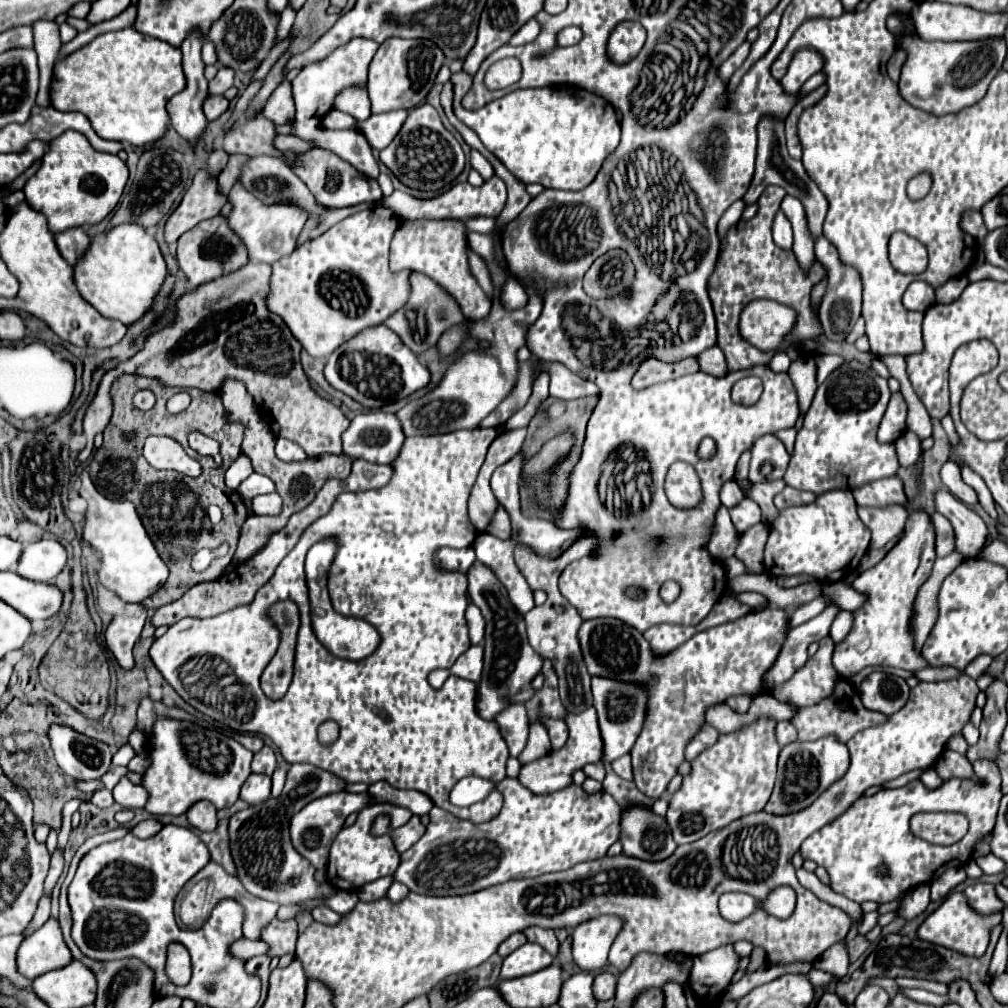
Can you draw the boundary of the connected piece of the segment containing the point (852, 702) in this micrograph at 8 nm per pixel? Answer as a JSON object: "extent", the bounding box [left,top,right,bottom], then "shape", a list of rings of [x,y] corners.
{"extent":[791,679,887,743],"shape":[[[843,679],[837,681],[835,693],[831,697],[823,699],[821,703],[817,703],[813,707],[795,707],[795,709],[797,709],[797,715],[793,717],[791,723],[799,731],[799,741],[813,741],[813,739],[825,737],[825,735],[837,735],[839,741],[847,743],[857,731],[887,721],[887,717],[883,713],[875,713],[875,711],[865,709],[857,691],[849,683],[845,683]]]}

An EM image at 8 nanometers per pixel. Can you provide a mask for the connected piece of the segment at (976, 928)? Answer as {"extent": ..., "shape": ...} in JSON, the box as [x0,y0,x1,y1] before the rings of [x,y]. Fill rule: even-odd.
{"extent":[917,891,1001,957],"shape":[[[953,891],[939,909],[935,909],[917,929],[917,937],[925,939],[929,943],[937,943],[955,951],[961,951],[963,955],[981,957],[989,945],[989,931],[991,927],[1001,923],[1001,915],[977,915],[977,911],[969,911],[969,905],[965,903],[963,891]]]}

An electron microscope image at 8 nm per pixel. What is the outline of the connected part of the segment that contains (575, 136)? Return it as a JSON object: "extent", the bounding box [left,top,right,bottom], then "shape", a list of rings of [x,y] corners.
{"extent":[451,71,619,191],"shape":[[[465,71],[453,73],[451,83],[457,119],[471,127],[483,145],[523,183],[541,183],[545,189],[579,191],[595,179],[605,157],[619,145],[619,123],[613,105],[585,89],[571,85],[515,89],[483,109],[467,111],[461,99],[471,89],[471,75]]]}

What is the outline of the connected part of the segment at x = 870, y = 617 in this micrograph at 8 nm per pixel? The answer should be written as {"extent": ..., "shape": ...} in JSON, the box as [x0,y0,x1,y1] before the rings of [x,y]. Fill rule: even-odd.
{"extent":[833,511,935,679],"shape":[[[913,511],[903,529],[901,541],[887,553],[887,557],[853,579],[853,589],[863,593],[867,599],[857,611],[853,611],[853,627],[849,635],[841,643],[835,643],[833,665],[841,677],[849,679],[869,665],[899,667],[905,671],[929,667],[923,655],[915,651],[911,619],[917,591],[929,579],[935,563],[933,535],[935,533],[929,515]]]}

